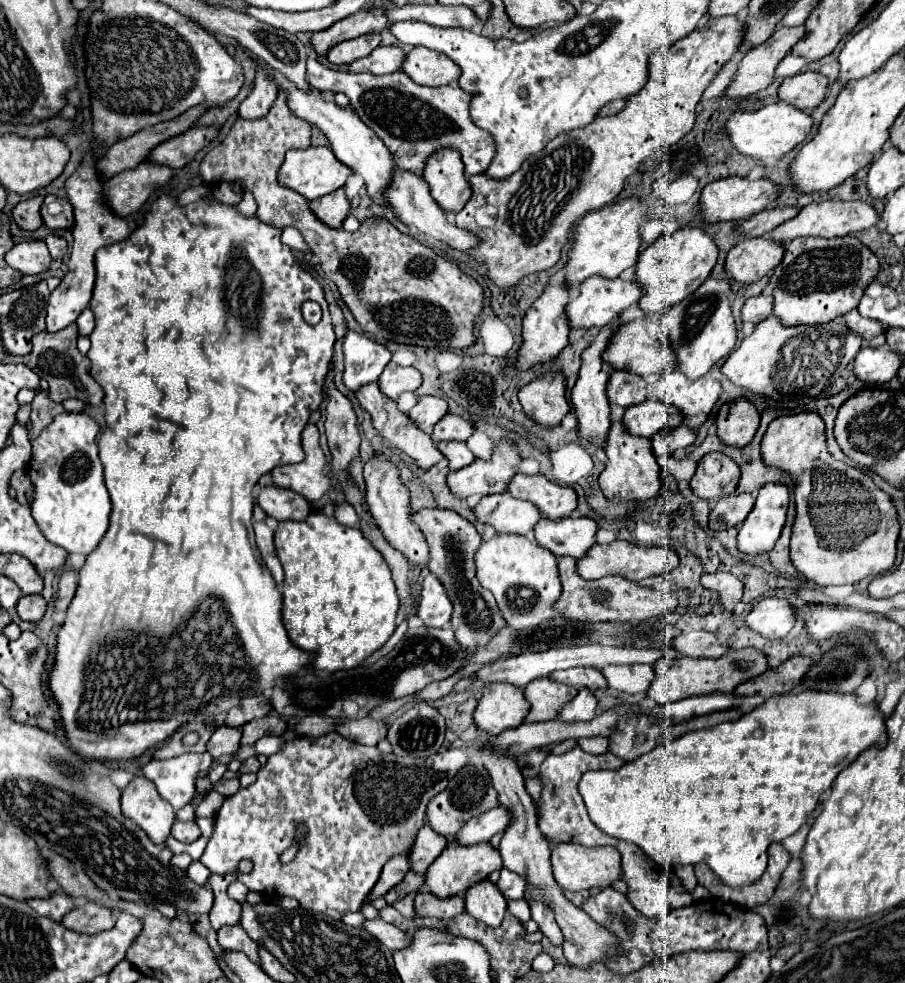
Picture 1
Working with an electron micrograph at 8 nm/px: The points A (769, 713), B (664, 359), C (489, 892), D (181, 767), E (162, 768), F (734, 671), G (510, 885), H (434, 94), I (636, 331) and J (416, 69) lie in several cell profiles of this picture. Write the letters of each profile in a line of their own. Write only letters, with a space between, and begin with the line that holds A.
A
B I
C
D E
F
G
H
J

